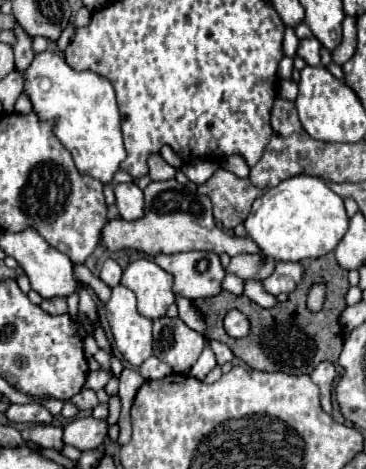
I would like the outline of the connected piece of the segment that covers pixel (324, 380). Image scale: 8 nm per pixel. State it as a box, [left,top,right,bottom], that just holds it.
[311,362,337,414]

